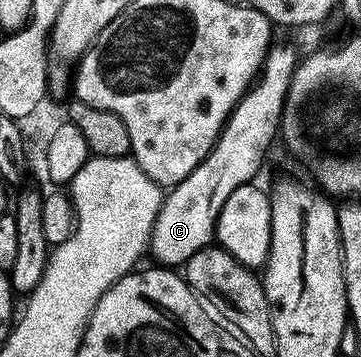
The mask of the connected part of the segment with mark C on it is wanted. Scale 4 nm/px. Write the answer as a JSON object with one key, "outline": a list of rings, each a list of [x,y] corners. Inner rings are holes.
{"outline":[[[271,44],[261,71],[254,78],[250,90],[228,115],[210,154],[199,163],[196,171],[192,171],[192,175],[185,177],[163,196],[148,250],[149,256],[154,256],[159,266],[185,266],[196,251],[207,248],[215,240],[218,216],[220,211],[224,211],[224,203],[228,203],[236,187],[244,187],[255,180],[254,176],[266,161],[270,144],[279,136],[282,108],[299,60],[300,53],[292,46]]]}

